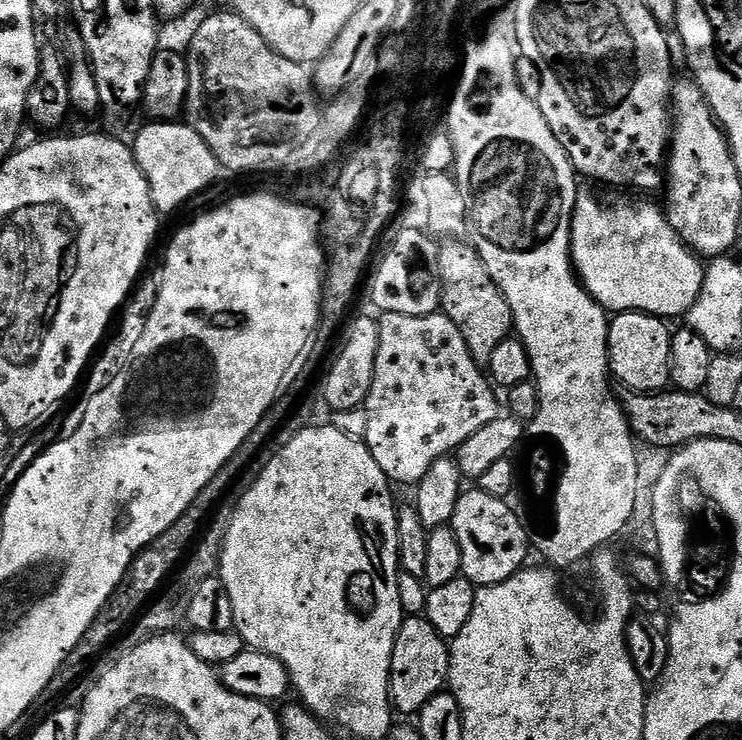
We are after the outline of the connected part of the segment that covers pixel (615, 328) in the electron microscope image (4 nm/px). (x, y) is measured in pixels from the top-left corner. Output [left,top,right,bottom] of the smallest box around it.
[608,312,672,392]

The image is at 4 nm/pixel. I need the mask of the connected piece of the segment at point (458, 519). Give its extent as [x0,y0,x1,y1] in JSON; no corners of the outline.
[450,490,530,586]

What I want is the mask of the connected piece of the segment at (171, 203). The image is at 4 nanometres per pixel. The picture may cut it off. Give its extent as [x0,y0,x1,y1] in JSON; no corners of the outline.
[136,122,222,214]

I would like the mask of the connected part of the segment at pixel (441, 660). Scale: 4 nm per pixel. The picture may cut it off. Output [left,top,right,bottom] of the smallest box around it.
[392,615,450,714]

